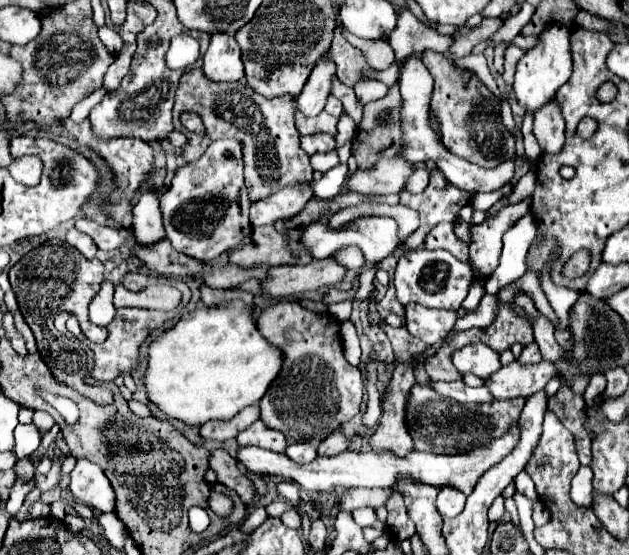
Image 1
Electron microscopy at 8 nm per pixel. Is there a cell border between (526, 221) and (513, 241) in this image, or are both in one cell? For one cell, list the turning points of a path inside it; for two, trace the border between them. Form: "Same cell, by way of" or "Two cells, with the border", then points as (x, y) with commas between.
Same cell, by way of (522, 231)

